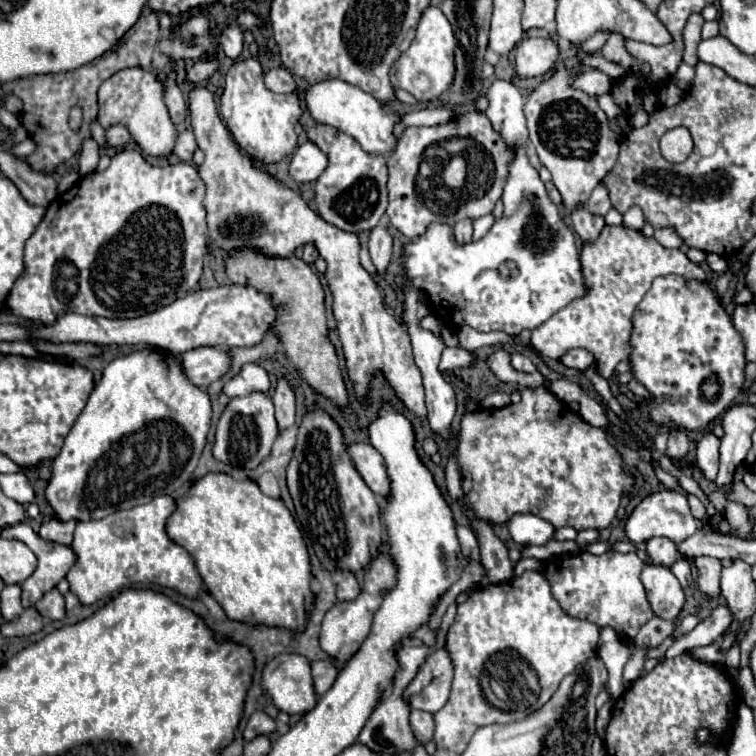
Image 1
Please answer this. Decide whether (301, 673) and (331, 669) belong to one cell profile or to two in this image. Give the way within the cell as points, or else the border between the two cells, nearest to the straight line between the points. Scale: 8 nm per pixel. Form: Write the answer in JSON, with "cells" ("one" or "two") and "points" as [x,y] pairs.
{"cells":"two","points":[[312,663],[312,677],[313,682],[315,683],[315,692],[318,694],[318,697]]}

